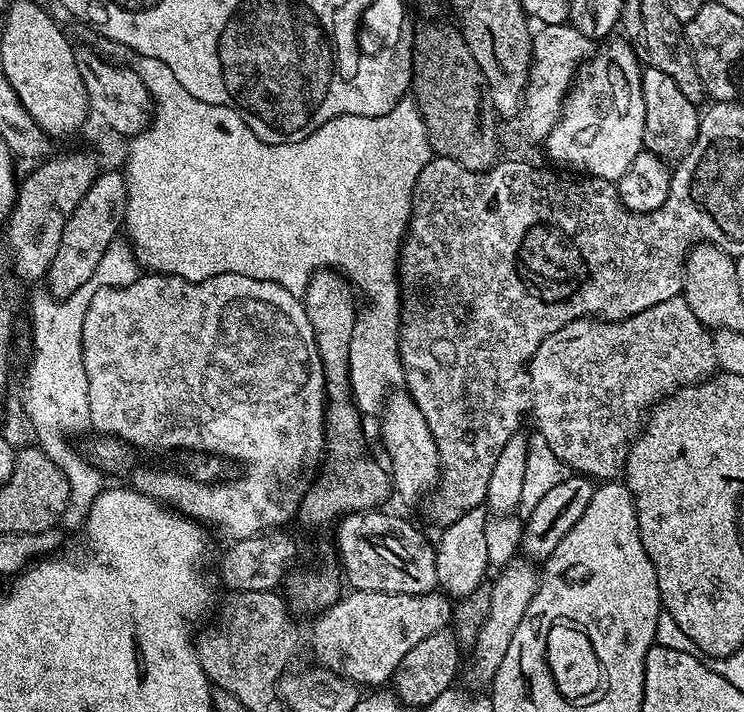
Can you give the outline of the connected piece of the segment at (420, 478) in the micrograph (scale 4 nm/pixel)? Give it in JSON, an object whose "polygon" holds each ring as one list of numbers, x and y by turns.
{"polygon":[[393,391,391,396,385,401,380,420,380,440,384,443,384,448,388,451,388,460,392,463,390,467,390,479,398,497,405,496,412,500,415,496,423,497,435,489,440,479,440,459,438,458,438,446,434,446,434,436,430,434,430,426,426,426,426,418,422,418,422,410,413,402,407,393]]}

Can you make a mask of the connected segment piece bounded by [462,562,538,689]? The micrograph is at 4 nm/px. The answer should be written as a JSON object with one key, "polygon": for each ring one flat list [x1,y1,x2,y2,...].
{"polygon":[[512,562,499,569,496,581,490,584,490,612,486,614,486,622,482,622,482,630,478,630,478,638,471,644,466,663,462,668,462,680,472,688,487,689,491,685,498,666,502,666,502,658,506,658,506,649,510,647,510,638,514,638,514,630,518,630,518,622,522,622,522,614,526,614,526,606,530,604,536,593,538,572,531,563]]}

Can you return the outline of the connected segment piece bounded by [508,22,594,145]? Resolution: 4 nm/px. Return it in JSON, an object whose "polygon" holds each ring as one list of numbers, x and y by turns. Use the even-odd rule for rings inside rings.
{"polygon":[[571,23,541,25,532,37,532,66,519,112,510,121,509,138,516,144,538,145,558,124,564,99,579,66,594,52,594,42],[539,30,539,31,538,31]]}

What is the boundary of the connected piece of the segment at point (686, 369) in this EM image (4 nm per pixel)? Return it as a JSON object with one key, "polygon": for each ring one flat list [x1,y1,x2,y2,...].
{"polygon":[[683,295,658,302,658,306,650,306,650,310,642,310,625,320,575,320,550,334,528,363,532,391,530,416,536,419,535,431,546,438,547,445,573,473,612,482,621,475,629,447,641,431,649,409,677,388,700,383,717,368,713,337,694,310,690,310]]}

